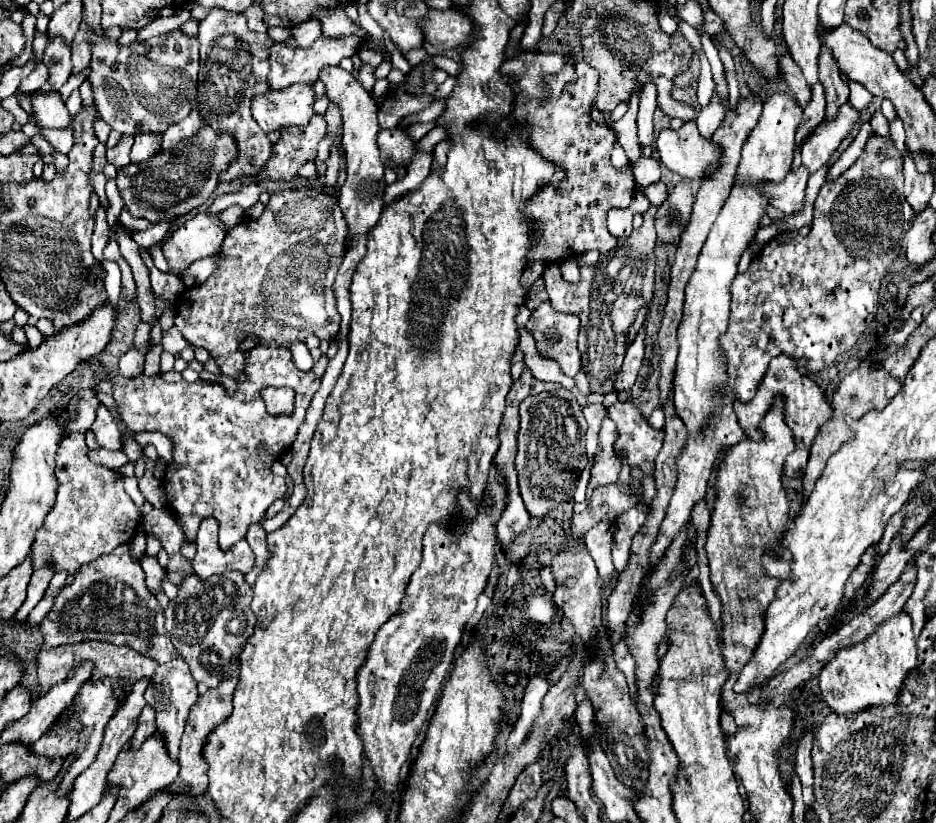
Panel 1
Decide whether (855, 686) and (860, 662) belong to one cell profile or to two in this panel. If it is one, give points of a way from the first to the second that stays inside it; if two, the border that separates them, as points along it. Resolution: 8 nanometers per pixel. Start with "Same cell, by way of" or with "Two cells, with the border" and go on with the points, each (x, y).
Same cell, by way of (855, 675)

